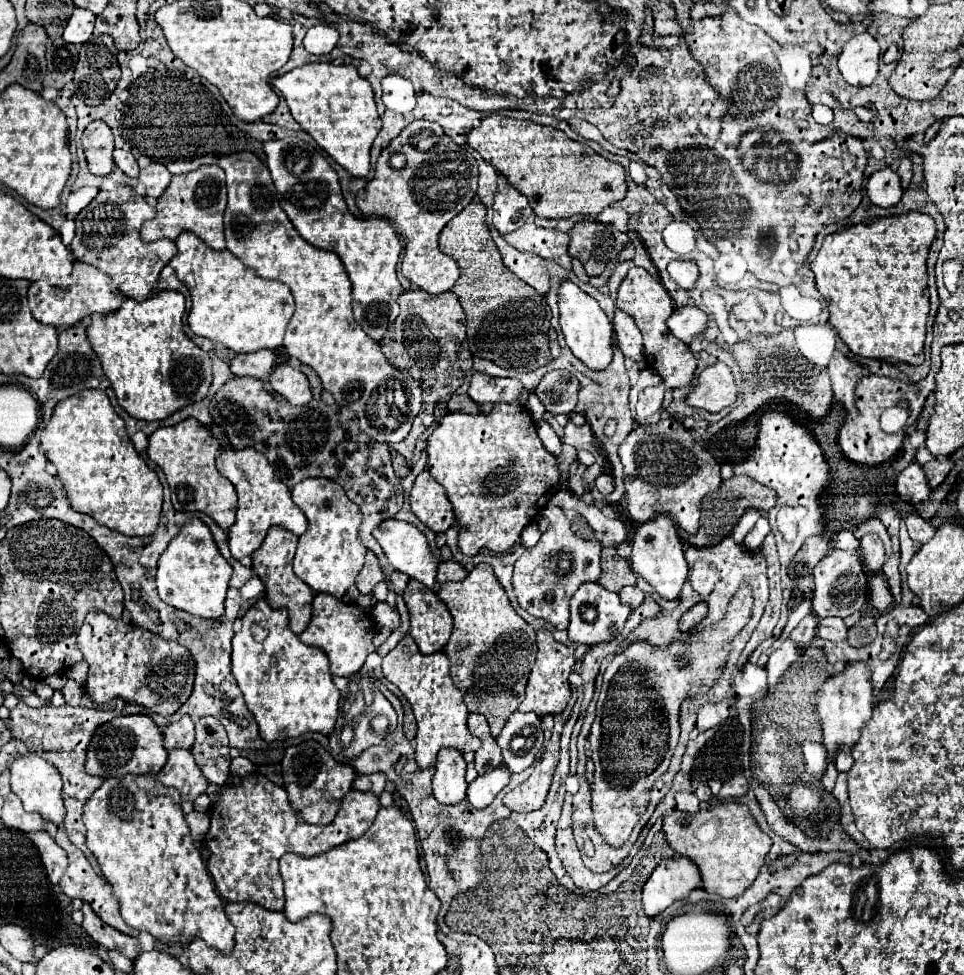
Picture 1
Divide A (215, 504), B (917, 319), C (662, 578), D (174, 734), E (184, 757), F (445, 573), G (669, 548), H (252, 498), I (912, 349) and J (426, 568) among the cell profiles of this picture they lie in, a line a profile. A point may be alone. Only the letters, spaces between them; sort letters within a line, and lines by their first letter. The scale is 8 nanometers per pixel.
A
B I
C G
D
E
F
H
J

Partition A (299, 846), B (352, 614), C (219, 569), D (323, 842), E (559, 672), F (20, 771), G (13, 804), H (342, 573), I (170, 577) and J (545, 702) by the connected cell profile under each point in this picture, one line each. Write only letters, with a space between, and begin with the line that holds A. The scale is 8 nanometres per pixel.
A D
B
C I
E J
F
G
H

